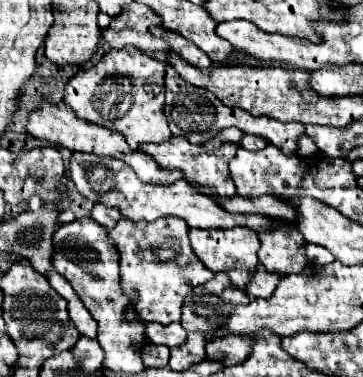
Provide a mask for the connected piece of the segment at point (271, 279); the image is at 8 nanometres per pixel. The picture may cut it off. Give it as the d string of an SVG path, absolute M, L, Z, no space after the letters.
M257 265L257 267L255 267L255 273L251 275L251 281L247 283L247 293L253 295L253 297L263 297L263 299L267 299L267 297L273 295L279 279L281 279L279 275L267 273L267 271L263 269L263 265Z

